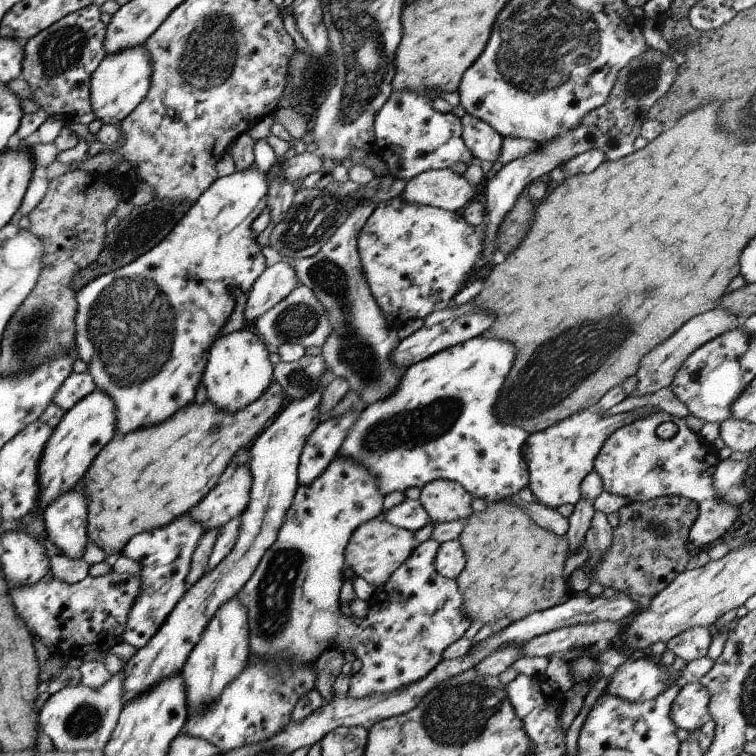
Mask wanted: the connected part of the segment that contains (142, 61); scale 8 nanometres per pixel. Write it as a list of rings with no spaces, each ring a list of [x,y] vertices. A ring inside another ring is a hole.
[[[144,45],[126,48],[122,52],[116,52],[114,56],[105,55],[104,60],[96,68],[96,72],[93,72],[91,78],[90,102],[96,120],[100,120],[103,125],[118,126],[117,124],[122,122],[144,100],[146,93],[150,90],[151,76],[152,64],[150,64],[148,52],[144,50]]]

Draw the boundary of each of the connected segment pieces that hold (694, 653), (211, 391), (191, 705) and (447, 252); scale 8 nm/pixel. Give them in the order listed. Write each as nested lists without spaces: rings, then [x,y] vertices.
[[[696,627],[682,632],[681,635],[667,642],[667,648],[682,660],[694,662],[706,657],[710,642],[712,642],[710,630]]]
[[[244,326],[238,331],[223,335],[210,348],[202,381],[208,401],[224,408],[226,412],[238,412],[258,400],[273,377],[273,364],[265,342],[251,327]]]
[[[236,598],[228,600],[226,604],[222,604],[222,608],[218,608],[218,612],[202,633],[201,640],[182,666],[188,714],[214,704],[214,700],[218,700],[222,690],[236,680],[236,676],[242,674],[242,670],[248,666],[248,657],[251,655],[249,633],[247,610]]]
[[[398,197],[395,200],[390,200],[389,202],[382,201],[380,204],[376,205],[374,212],[370,215],[370,218],[366,221],[364,228],[359,232],[357,238],[357,249],[361,258],[362,270],[364,271],[364,276],[368,281],[368,286],[370,287],[370,292],[378,304],[378,308],[382,310],[382,316],[386,318],[387,322],[400,328],[408,320],[424,320],[431,312],[444,310],[450,305],[452,299],[461,290],[464,290],[466,286],[470,286],[473,282],[470,280],[472,274],[477,274],[479,269],[479,263],[482,260],[482,250],[484,250],[484,238],[485,225],[470,226],[462,212],[448,211],[443,208],[426,206],[426,204],[408,204],[408,202],[402,202]]]

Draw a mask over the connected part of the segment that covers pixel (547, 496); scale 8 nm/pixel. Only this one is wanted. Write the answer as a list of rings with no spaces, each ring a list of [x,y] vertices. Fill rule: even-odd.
[[[586,408],[554,426],[529,435],[523,455],[529,470],[529,489],[538,503],[551,509],[562,504],[575,505],[582,496],[582,480],[593,471],[594,459],[602,444],[616,429],[630,422],[632,414],[606,415],[597,409]]]

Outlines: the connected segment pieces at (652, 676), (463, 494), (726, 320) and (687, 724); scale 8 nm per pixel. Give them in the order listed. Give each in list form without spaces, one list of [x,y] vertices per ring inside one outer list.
[[[653,659],[626,661],[618,668],[608,670],[605,693],[630,702],[652,700],[666,690],[670,674]]]
[[[435,480],[421,488],[420,504],[432,523],[466,520],[472,513],[471,494],[461,485],[449,480]]]
[[[715,307],[713,310],[698,314],[692,317],[686,324],[683,324],[676,332],[666,338],[662,344],[654,346],[645,357],[640,360],[640,366],[636,372],[636,378],[638,379],[638,386],[636,386],[636,393],[640,396],[644,394],[654,394],[660,390],[670,386],[674,382],[674,377],[682,363],[694,352],[697,348],[700,348],[702,344],[710,342],[716,336],[728,330],[734,330],[742,325],[742,320],[736,318],[734,314],[726,312],[724,308]]]
[[[690,682],[682,686],[678,696],[674,698],[670,720],[674,721],[677,728],[692,732],[700,727],[700,720],[708,712],[710,694],[708,689],[700,682]]]

